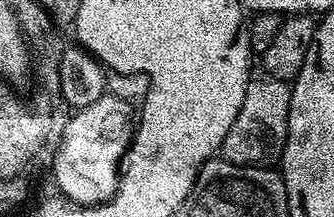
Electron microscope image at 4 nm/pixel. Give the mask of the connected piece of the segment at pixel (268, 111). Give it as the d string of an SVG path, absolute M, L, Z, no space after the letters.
M267 74L261 77L261 80L249 79L246 98L242 98L242 110L238 110L238 118L234 118L234 126L230 126L230 134L226 134L222 149L223 159L244 168L275 165L284 152L288 137L288 115L292 97L289 81L275 80Z

